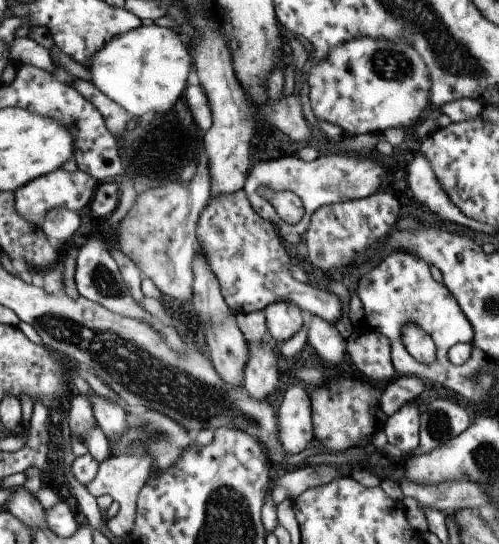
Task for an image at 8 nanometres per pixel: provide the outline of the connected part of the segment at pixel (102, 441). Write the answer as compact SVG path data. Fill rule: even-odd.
M72 393L69 406L70 410L68 413L70 436L72 434L79 442L84 443L89 448L89 452L92 453L92 456L102 464L106 459L111 457L111 442L106 436L104 429L99 425L98 419L95 417L91 400L87 397L88 395L89 393Z

